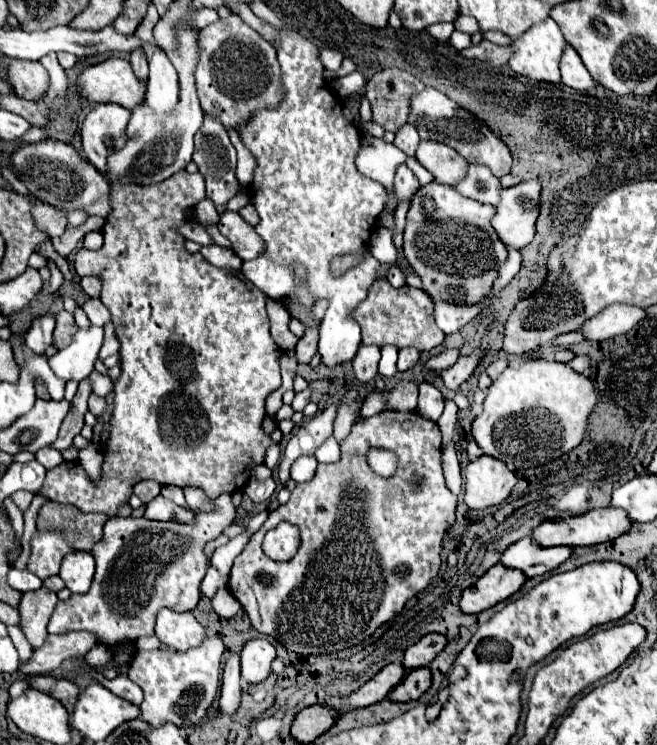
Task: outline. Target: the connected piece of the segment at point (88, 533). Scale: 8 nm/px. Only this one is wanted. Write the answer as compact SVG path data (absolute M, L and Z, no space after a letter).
M48 502L42 506L38 514L38 528L58 528L64 530L66 540L76 546L76 550L90 552L92 546L102 536L102 526L108 520L108 514L86 514L82 510L76 510L70 504L58 504Z

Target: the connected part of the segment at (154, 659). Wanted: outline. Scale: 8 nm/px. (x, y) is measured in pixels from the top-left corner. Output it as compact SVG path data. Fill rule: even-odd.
M218 636L204 638L200 646L186 652L168 648L138 650L128 662L128 678L144 692L144 702L140 704L142 718L152 726L162 726L166 722L174 722L176 726L196 724L216 698L222 652L224 644Z

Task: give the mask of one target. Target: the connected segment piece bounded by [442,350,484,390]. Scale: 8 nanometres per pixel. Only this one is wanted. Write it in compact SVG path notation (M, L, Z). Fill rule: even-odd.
M476 350L476 352L472 352L470 356L460 356L460 360L458 360L452 368L448 368L446 372L442 372L444 384L446 384L450 390L458 390L458 386L460 386L462 382L466 382L466 380L474 374L474 370L476 370L476 366L480 364L482 356L484 356L484 350Z

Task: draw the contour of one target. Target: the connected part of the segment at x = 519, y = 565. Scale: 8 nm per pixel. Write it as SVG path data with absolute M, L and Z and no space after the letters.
M522 538L502 552L498 564L516 568L526 574L526 578L534 578L558 568L570 556L570 552L572 550L568 546L540 548L530 538Z

